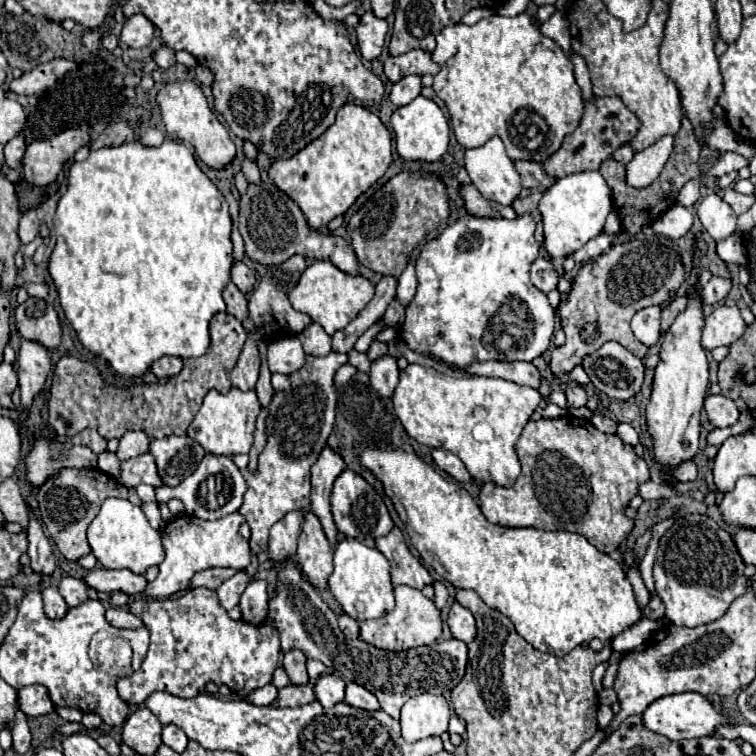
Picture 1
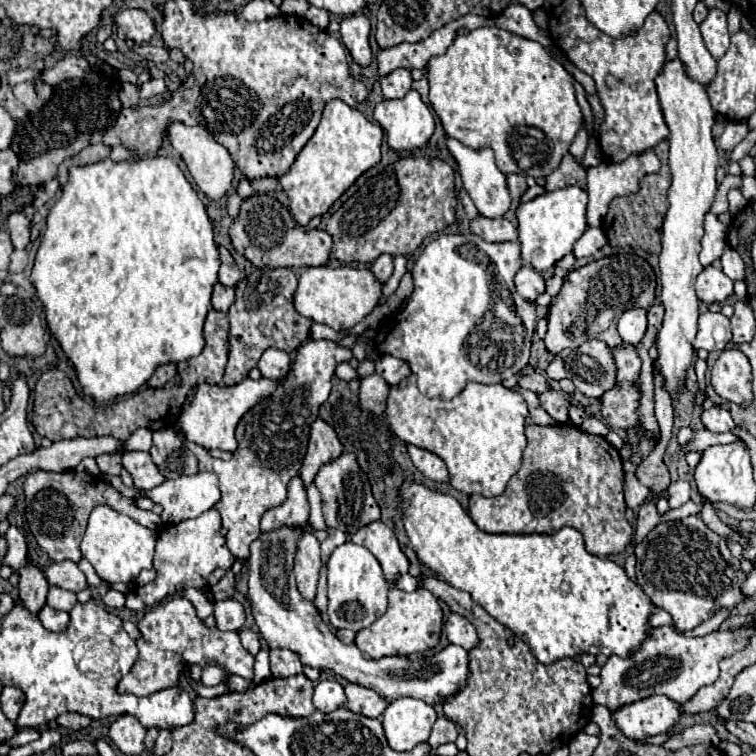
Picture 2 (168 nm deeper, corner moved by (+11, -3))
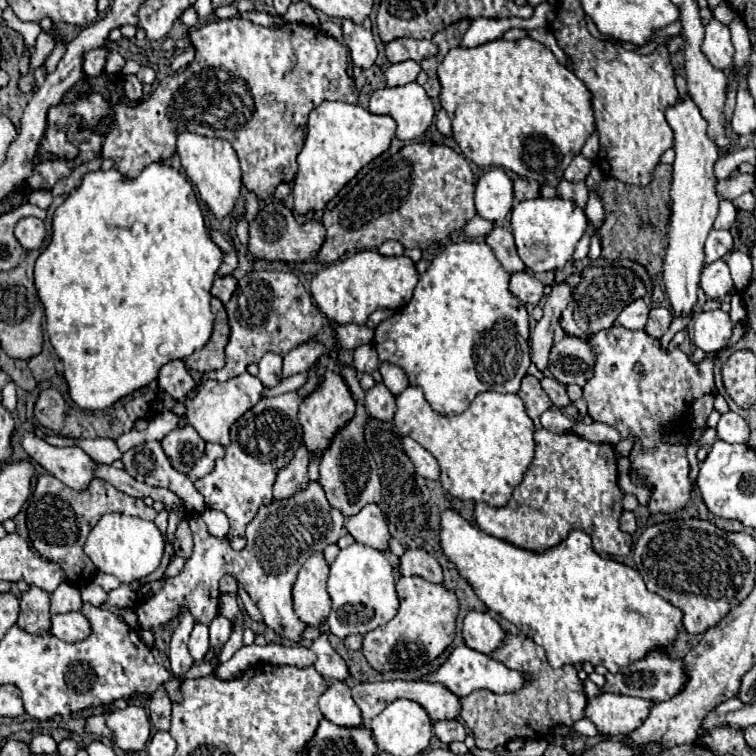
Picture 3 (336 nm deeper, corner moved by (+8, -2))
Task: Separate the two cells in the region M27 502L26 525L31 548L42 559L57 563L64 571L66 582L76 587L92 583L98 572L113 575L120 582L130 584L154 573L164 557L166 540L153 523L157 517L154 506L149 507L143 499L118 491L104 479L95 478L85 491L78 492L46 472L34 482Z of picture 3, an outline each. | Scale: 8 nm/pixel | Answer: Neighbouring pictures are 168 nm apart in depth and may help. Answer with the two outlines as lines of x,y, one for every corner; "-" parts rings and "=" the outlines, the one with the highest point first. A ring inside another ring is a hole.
46,472
34,482
27,502
26,525
31,548
42,559
57,563
64,571
66,582
76,587
84,587
92,583
99,572
90,557
84,553
83,548
88,534
102,516
106,513
121,513
153,522
157,517
154,506
149,507
143,499
118,491
108,481
100,478
93,479
85,491
78,492
=
106,513
94,525
84,544
84,553
90,557
99,572
129,583
154,573
164,557
166,540
153,521
121,513

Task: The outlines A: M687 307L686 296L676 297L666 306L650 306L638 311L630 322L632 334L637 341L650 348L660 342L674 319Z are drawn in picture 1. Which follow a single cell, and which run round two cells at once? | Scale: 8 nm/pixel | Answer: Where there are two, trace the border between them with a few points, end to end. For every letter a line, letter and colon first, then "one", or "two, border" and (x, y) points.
A: two, border (662, 307), (660, 309), (661, 335)

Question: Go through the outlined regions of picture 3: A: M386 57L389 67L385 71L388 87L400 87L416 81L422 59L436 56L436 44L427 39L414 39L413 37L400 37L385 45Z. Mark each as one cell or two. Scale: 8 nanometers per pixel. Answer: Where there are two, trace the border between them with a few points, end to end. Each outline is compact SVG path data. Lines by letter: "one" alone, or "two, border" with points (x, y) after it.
A: two, border (418, 62), (407, 59), (389, 64)

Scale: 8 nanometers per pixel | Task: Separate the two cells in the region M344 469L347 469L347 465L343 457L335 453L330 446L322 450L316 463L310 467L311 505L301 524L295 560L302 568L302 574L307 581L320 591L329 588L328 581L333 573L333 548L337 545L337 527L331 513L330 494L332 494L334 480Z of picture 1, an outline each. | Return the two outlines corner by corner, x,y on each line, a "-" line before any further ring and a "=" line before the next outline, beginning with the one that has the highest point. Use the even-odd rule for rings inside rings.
330,446
322,450
316,463
310,467
311,505
308,511
318,517
333,547
337,545
337,527
331,513
330,494
332,494
334,480
344,469
347,469
347,465
343,457
335,453
=
307,511
301,524
295,560
307,581
320,591
329,588
328,581
333,573
333,548
318,517

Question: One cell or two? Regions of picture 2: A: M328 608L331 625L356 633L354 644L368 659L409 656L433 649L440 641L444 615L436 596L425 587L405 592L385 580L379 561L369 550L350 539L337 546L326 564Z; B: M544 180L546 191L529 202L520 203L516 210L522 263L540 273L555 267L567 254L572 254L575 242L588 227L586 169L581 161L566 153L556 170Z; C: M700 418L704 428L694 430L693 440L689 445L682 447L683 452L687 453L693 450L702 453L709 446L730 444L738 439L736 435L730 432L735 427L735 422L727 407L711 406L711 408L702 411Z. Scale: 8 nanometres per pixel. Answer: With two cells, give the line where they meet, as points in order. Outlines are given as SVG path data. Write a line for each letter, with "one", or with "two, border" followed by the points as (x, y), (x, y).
A: two, border (391, 586), (387, 590), (387, 607), (384, 612), (367, 627), (363, 627), (356, 633)
B: two, border (585, 189), (575, 184), (545, 191)
C: two, border (704, 427), (713, 432), (729, 432)

